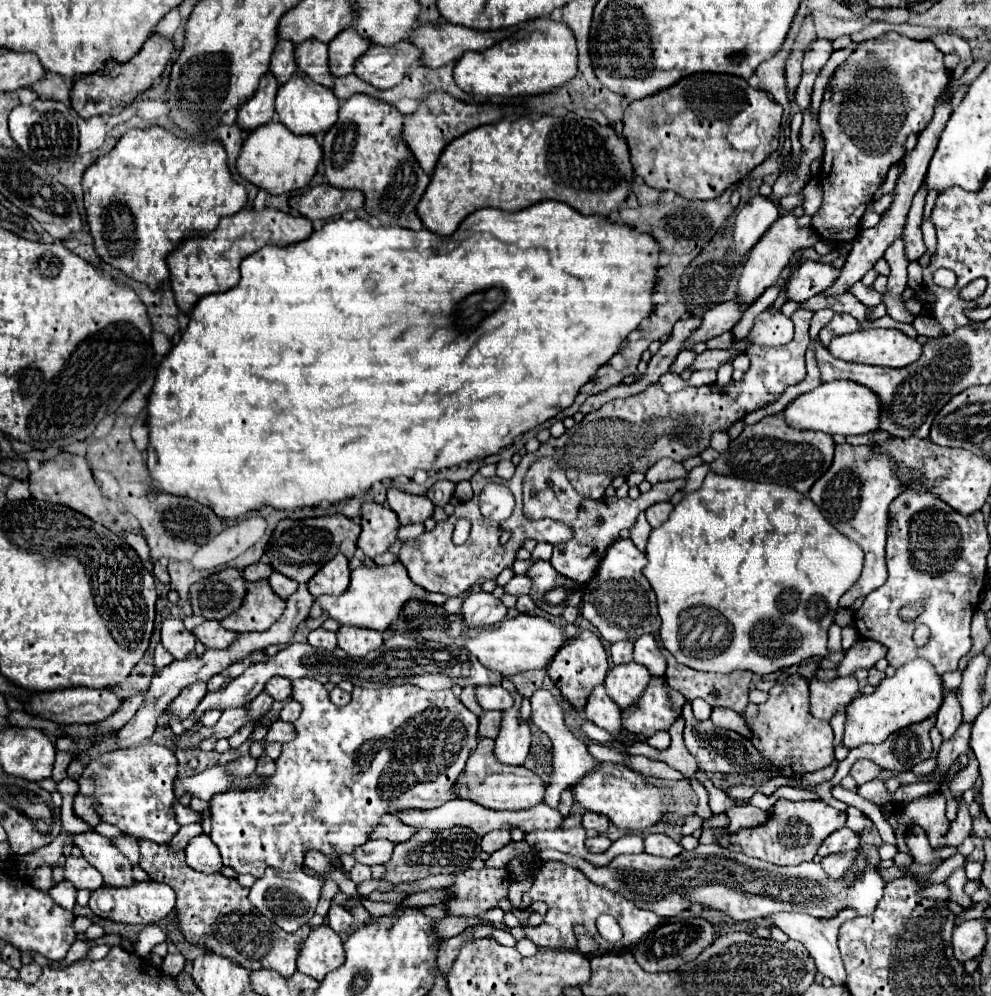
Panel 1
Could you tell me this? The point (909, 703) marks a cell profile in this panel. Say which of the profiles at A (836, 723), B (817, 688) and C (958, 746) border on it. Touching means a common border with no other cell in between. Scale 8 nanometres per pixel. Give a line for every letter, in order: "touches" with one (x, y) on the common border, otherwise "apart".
A: touches (843, 724)
B: touches (853, 699)
C: apart

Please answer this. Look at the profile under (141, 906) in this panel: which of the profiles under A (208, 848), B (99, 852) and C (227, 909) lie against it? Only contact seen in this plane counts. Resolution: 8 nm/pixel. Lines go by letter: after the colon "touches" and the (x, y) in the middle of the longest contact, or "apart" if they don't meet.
A: apart
B: touches (118, 886)
C: touches (169, 887)

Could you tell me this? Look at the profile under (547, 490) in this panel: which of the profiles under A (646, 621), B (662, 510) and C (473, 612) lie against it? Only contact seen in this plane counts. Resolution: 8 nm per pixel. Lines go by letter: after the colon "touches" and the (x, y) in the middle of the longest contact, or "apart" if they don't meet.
A: touches (600, 561)
B: touches (656, 503)
C: apart

